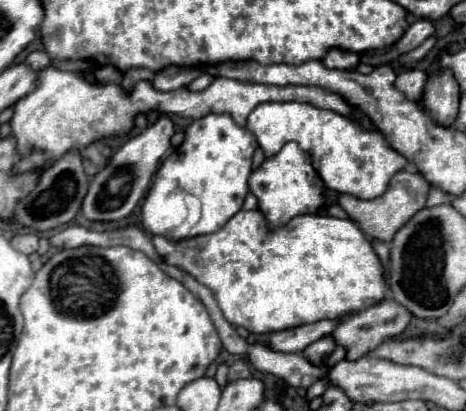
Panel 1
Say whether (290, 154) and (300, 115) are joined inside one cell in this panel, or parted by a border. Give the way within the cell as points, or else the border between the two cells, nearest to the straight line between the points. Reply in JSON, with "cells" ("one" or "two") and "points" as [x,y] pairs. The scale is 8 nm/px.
{"cells":"two","points":[[266,158],[271,158],[274,154],[277,154],[288,142],[297,142],[300,148],[308,153],[312,166],[314,166],[322,179]]}

